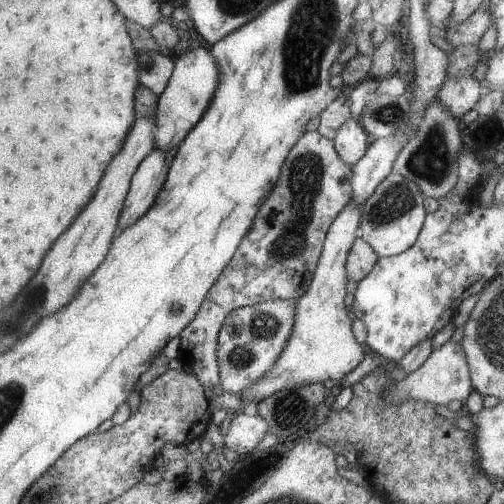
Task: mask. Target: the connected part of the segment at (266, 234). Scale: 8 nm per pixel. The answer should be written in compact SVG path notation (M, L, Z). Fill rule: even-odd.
M306 131L286 155L278 182L268 193L266 202L258 210L258 216L250 230L218 277L215 285L208 291L196 316L179 334L180 362L200 381L204 388L219 391L221 383L217 344L219 330L229 312L240 307L249 307L267 300L298 299L310 286L315 273L322 247L334 219L353 198L351 185L352 169L336 152L334 141L322 136L318 131Z

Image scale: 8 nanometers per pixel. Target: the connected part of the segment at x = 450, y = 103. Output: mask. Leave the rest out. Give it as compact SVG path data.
M448 76L439 88L437 98L450 109L455 117L460 119L478 104L478 100L484 94L484 86L477 79L472 77L469 79L453 79Z

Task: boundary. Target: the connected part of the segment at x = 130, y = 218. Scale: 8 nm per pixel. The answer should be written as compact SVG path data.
M156 149L138 165L118 219L117 226L120 230L140 220L151 209L151 204L154 204L169 169L165 154L166 152Z

